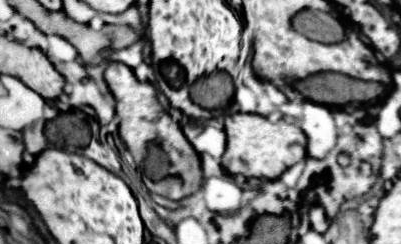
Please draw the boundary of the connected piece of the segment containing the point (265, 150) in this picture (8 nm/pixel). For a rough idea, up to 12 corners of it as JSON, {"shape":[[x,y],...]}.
{"shape":[[279,112],[225,117],[231,175],[271,179],[307,157]]}

